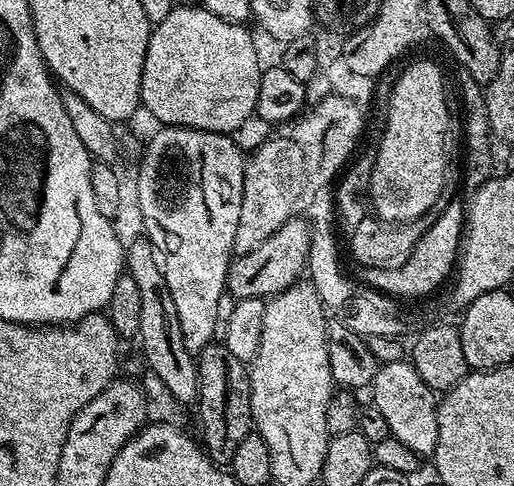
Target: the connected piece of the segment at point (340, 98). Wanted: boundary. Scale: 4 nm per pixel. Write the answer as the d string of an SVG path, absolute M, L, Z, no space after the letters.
M340 92L329 94L321 103L306 109L300 116L284 123L281 130L265 139L245 160L243 176L243 200L239 212L239 224L233 241L233 254L246 254L251 248L259 248L267 236L271 236L294 216L304 215L305 209L317 198L317 193L342 173L343 167L354 157L357 141L365 130L365 114L349 98Z

